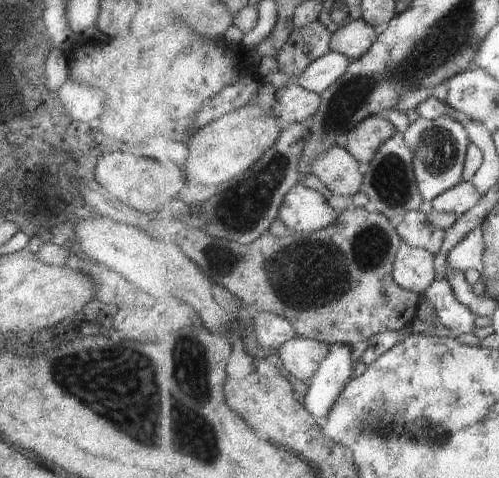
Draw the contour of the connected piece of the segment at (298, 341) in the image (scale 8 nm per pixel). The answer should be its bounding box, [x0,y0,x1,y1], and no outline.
[281,335,331,382]

